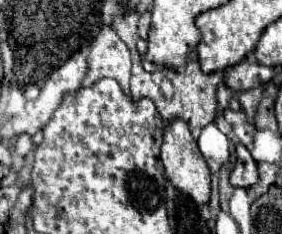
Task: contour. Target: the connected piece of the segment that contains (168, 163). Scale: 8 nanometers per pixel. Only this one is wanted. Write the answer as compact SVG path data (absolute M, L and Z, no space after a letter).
M172 119L166 129L164 129L164 143L162 143L162 153L160 159L166 169L166 177L170 183L180 189L182 193L190 195L198 205L208 203L210 199L210 169L194 141L194 137L188 131L188 125L182 119Z

